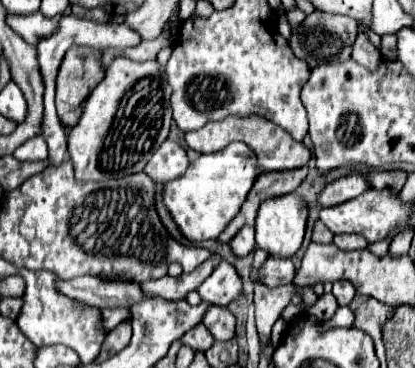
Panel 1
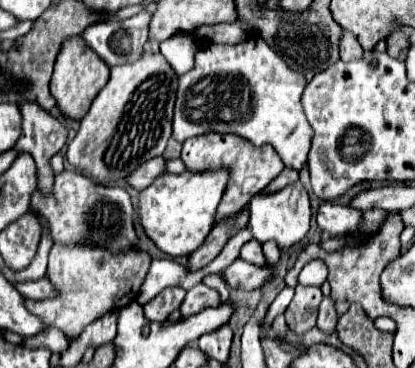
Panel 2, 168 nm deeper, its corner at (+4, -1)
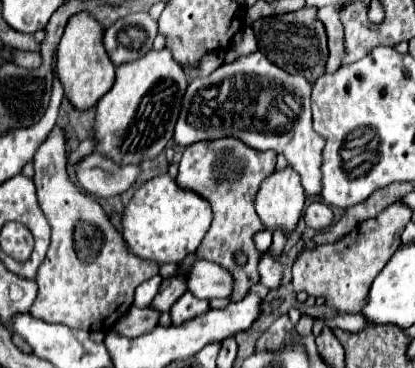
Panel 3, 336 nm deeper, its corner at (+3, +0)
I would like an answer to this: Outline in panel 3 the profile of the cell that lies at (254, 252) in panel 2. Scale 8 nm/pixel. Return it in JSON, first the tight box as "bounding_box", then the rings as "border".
{"bounding_box":[259,254,283,288],"border":[[[263,254],[263,258],[259,260],[259,274],[261,274],[261,284],[265,284],[267,288],[279,288],[281,280],[283,280],[283,266],[273,260],[269,254]]]}

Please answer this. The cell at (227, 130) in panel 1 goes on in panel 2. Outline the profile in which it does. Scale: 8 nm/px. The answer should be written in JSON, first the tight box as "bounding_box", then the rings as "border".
{"bounding_box":[180,133,286,219],"border":[[[204,133],[198,137],[190,137],[188,141],[184,141],[180,157],[186,163],[188,171],[202,171],[206,167],[218,167],[218,165],[230,167],[230,183],[228,183],[226,193],[222,197],[222,205],[218,207],[218,219],[224,219],[228,215],[238,213],[250,201],[250,197],[260,193],[286,167],[272,145],[256,147],[248,139],[242,139],[238,135],[232,135],[232,133],[226,133],[226,135]]]}

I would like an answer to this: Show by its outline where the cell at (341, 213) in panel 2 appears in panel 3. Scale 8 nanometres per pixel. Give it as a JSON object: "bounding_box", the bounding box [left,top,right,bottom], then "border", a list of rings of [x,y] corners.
{"bounding_box":[303,202,333,230],"border":[[[311,202],[303,214],[305,224],[313,230],[323,230],[333,222],[333,212],[327,204],[323,202]]]}

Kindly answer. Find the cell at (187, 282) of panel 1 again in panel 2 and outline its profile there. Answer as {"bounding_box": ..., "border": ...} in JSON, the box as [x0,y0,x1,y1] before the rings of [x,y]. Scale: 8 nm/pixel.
{"bounding_box":[144,287,186,321],"border":[[[168,287],[144,305],[144,315],[150,321],[164,321],[164,319],[168,319],[168,315],[174,309],[180,307],[184,295],[186,295],[186,291],[182,287]]]}

